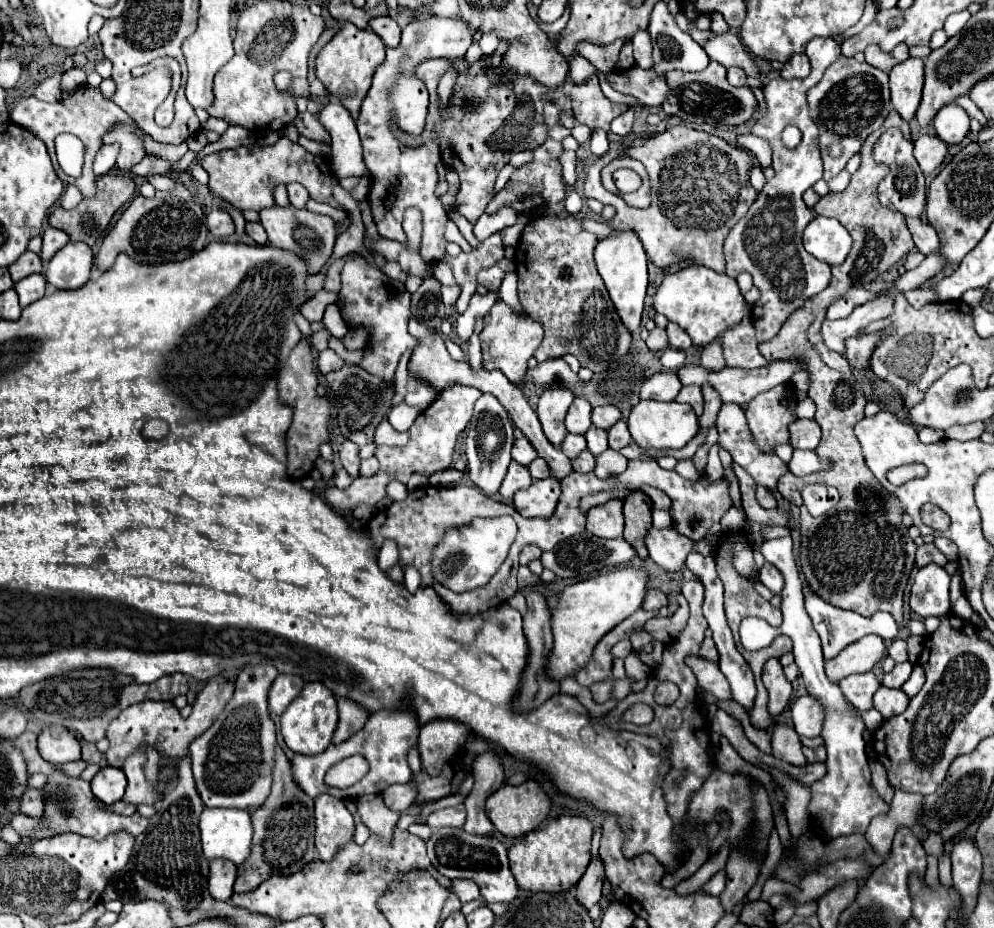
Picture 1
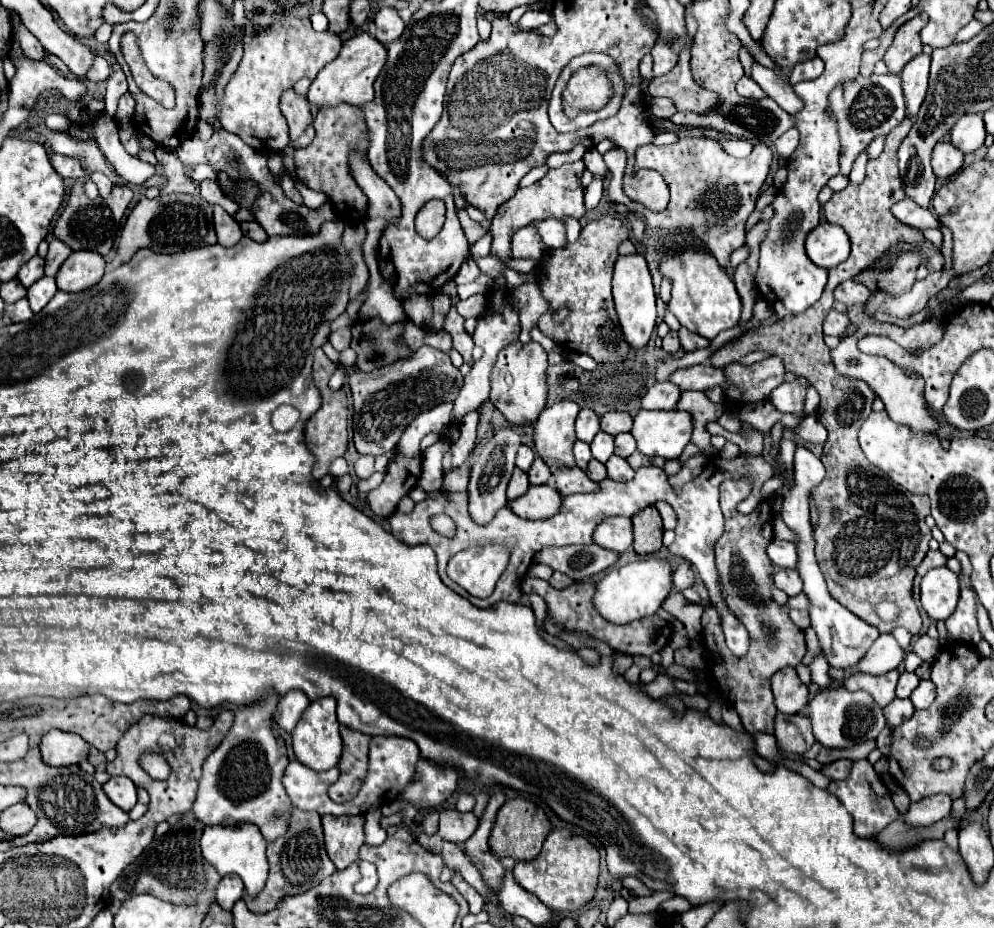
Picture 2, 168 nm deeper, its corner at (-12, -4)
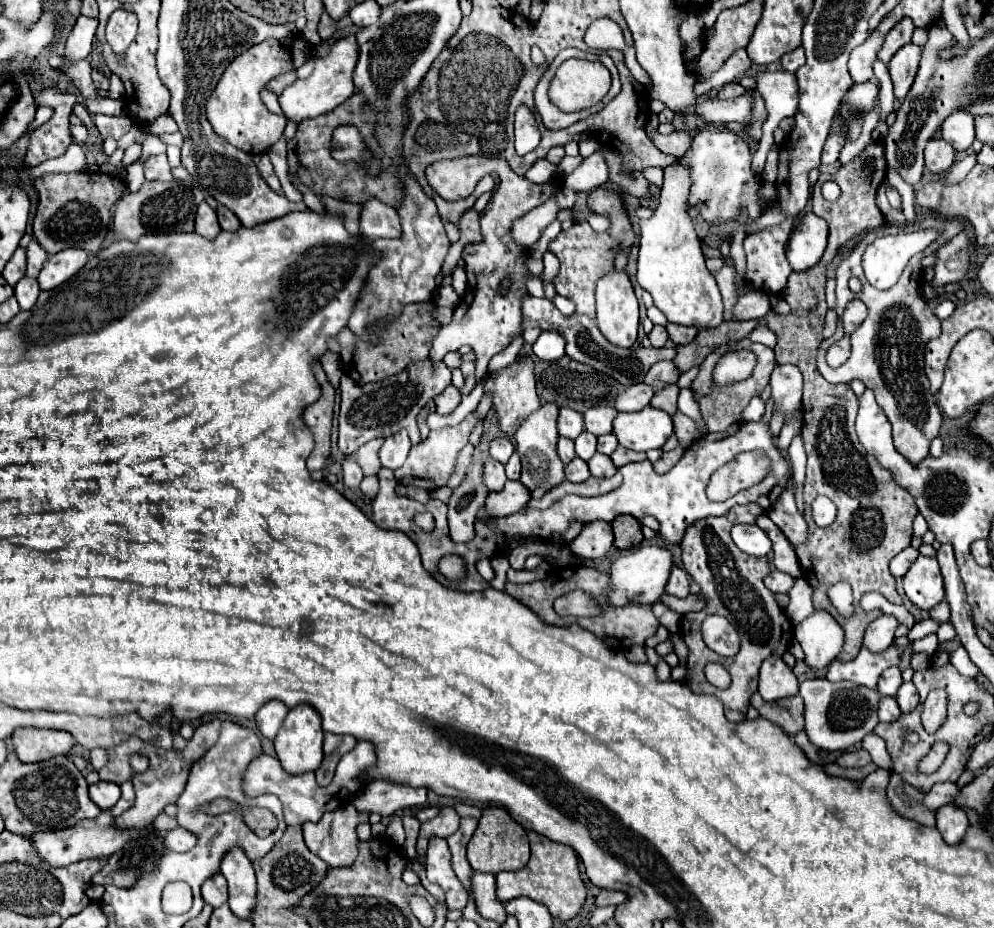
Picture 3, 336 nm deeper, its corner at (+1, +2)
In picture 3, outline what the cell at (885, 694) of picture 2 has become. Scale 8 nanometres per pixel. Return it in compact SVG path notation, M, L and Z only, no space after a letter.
M889 645L889 649L871 653L867 647L861 647L859 655L849 661L833 661L827 669L829 681L853 681L857 685L865 685L869 689L877 689L877 679L889 667L897 667L901 661L901 651L897 645Z

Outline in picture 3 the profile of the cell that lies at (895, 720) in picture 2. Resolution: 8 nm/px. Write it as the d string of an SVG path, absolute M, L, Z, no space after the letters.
M881 697L881 703L879 703L879 721L891 723L891 721L897 721L899 715L901 715L901 711L899 711L899 705L897 705L895 697Z

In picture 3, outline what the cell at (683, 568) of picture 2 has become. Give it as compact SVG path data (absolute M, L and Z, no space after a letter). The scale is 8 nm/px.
M673 567L669 583L665 587L665 593L675 595L675 597L687 597L689 595L689 575L683 569Z

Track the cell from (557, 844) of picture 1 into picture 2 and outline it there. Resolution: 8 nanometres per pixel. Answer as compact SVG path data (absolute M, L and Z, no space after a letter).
M554 829L544 841L540 855L532 861L518 861L514 867L516 881L530 893L534 893L546 907L556 911L578 911L594 899L598 887L598 849L582 835L570 829Z

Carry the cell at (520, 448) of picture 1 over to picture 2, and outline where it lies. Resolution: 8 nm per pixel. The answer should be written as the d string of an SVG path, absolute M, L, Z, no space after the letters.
M520 445L518 455L516 455L516 467L520 467L522 471L528 471L532 461L534 461L534 451L528 445Z

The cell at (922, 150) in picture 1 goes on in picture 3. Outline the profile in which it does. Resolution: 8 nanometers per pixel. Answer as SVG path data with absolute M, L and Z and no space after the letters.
M931 139L925 147L925 167L931 173L945 173L955 161L955 149L943 139Z

